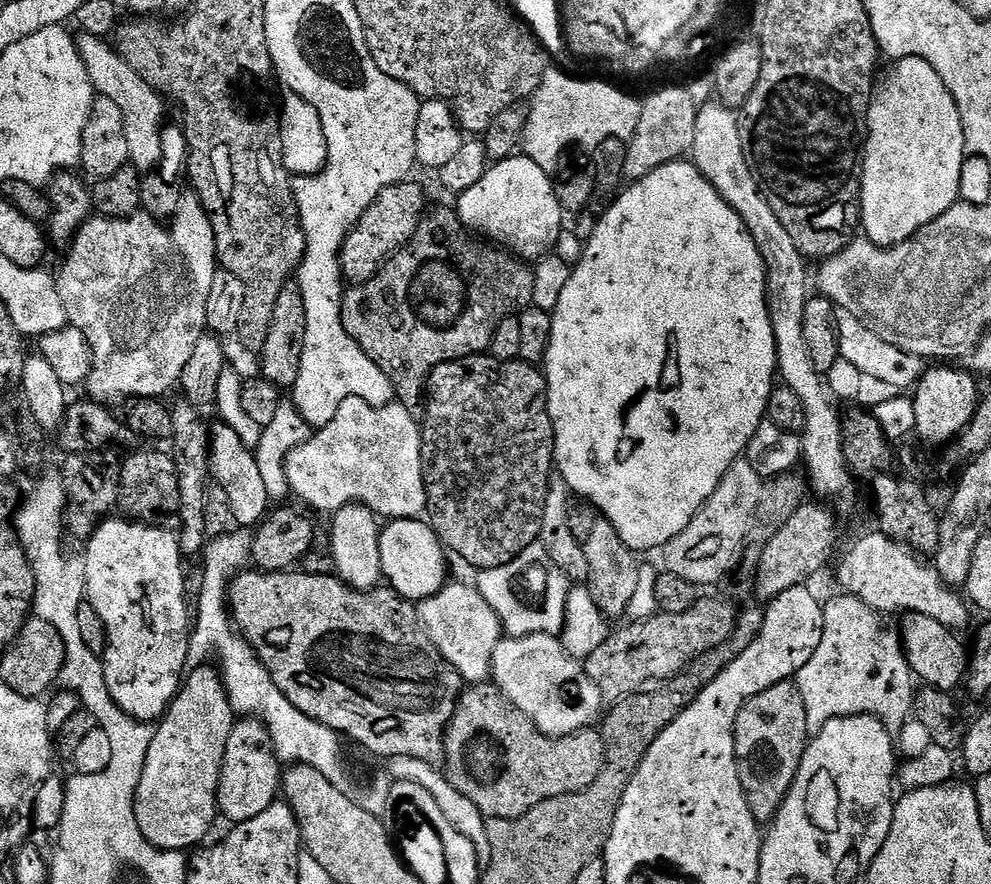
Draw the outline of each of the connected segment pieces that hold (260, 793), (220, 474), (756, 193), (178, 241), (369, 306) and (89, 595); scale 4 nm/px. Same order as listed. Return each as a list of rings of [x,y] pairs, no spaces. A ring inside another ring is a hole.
[[[240,718],[232,725],[230,742],[226,742],[226,754],[224,765],[220,771],[220,781],[216,797],[218,798],[218,812],[221,817],[229,820],[229,825],[235,826],[246,822],[250,818],[258,818],[271,806],[277,803],[278,793],[282,788],[282,761],[276,754],[276,748],[272,745],[272,739],[268,733],[268,727],[255,718]]]
[[[223,422],[213,423],[210,435],[212,438],[212,449],[210,450],[211,479],[216,486],[226,490],[233,521],[241,529],[255,529],[270,512],[270,507],[268,508],[268,484],[264,481],[264,472],[260,469],[259,462],[256,461],[257,453],[253,449],[247,448],[242,442],[242,438],[238,438],[238,434],[234,434],[234,430]]]
[[[710,100],[699,107],[694,126],[694,142],[690,153],[691,163],[718,190],[718,194],[742,218],[746,230],[762,254],[764,269],[768,275],[768,313],[774,326],[776,343],[776,370],[783,387],[794,390],[802,398],[802,407],[806,409],[806,426],[800,436],[803,448],[802,464],[808,467],[806,480],[824,502],[833,500],[835,511],[848,512],[856,504],[856,488],[852,485],[854,473],[844,457],[845,425],[840,425],[840,412],[836,409],[837,401],[828,388],[828,381],[810,362],[810,349],[806,347],[806,329],[802,327],[802,314],[810,298],[809,265],[806,257],[794,246],[794,238],[778,222],[778,214],[770,210],[770,202],[762,194],[756,175],[748,165],[748,156],[744,152],[744,134],[741,121],[736,120],[737,113],[723,104]]]
[[[185,195],[169,224],[144,210],[117,220],[93,215],[77,229],[66,251],[54,279],[69,325],[82,330],[92,351],[92,368],[86,381],[89,397],[96,402],[167,397],[167,392],[179,385],[194,346],[206,334],[206,298],[210,298],[210,286],[218,271],[214,226],[200,199]]]
[[[451,207],[432,210],[420,221],[408,244],[393,253],[376,276],[349,287],[340,302],[346,334],[390,378],[395,399],[415,417],[421,415],[426,404],[428,375],[451,360],[487,353],[498,322],[523,312],[534,298],[533,269],[523,259],[477,238]]]
[[[127,518],[112,519],[97,524],[95,532],[88,537],[88,553],[84,556],[84,564],[82,563],[87,603],[98,610],[98,618],[102,618],[108,635],[108,646],[102,657],[102,684],[103,687],[108,687],[108,696],[113,700],[111,703],[121,708],[127,716],[132,716],[135,720],[156,722],[167,712],[168,705],[180,691],[180,685],[186,676],[190,604],[184,592],[185,561],[175,531],[152,528],[149,524],[133,522]]]

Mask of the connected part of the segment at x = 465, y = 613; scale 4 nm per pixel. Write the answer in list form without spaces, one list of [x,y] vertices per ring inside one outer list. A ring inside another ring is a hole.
[[[445,583],[438,594],[419,601],[420,623],[444,660],[458,670],[469,685],[483,684],[491,677],[494,650],[502,639],[500,615],[471,583]]]

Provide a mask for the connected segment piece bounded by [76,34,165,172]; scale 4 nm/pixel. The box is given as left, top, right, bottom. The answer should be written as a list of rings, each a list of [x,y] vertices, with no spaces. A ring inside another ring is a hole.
[[[87,34],[81,37],[76,40],[76,48],[90,74],[93,89],[99,95],[110,98],[110,102],[116,103],[118,110],[122,110],[129,163],[141,172],[153,171],[162,158],[160,130],[164,120],[165,97],[150,87],[146,78],[142,78],[142,74],[138,74],[138,70],[134,70],[134,66],[130,66],[130,62],[126,62],[126,58],[122,58],[107,39]]]

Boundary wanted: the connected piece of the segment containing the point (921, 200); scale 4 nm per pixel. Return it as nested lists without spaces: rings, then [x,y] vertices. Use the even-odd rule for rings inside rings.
[[[906,56],[888,67],[873,83],[866,115],[866,139],[862,144],[860,178],[862,232],[880,248],[893,248],[895,244],[906,242],[960,200],[960,179],[966,159],[964,131],[957,104],[937,71],[917,56]]]

